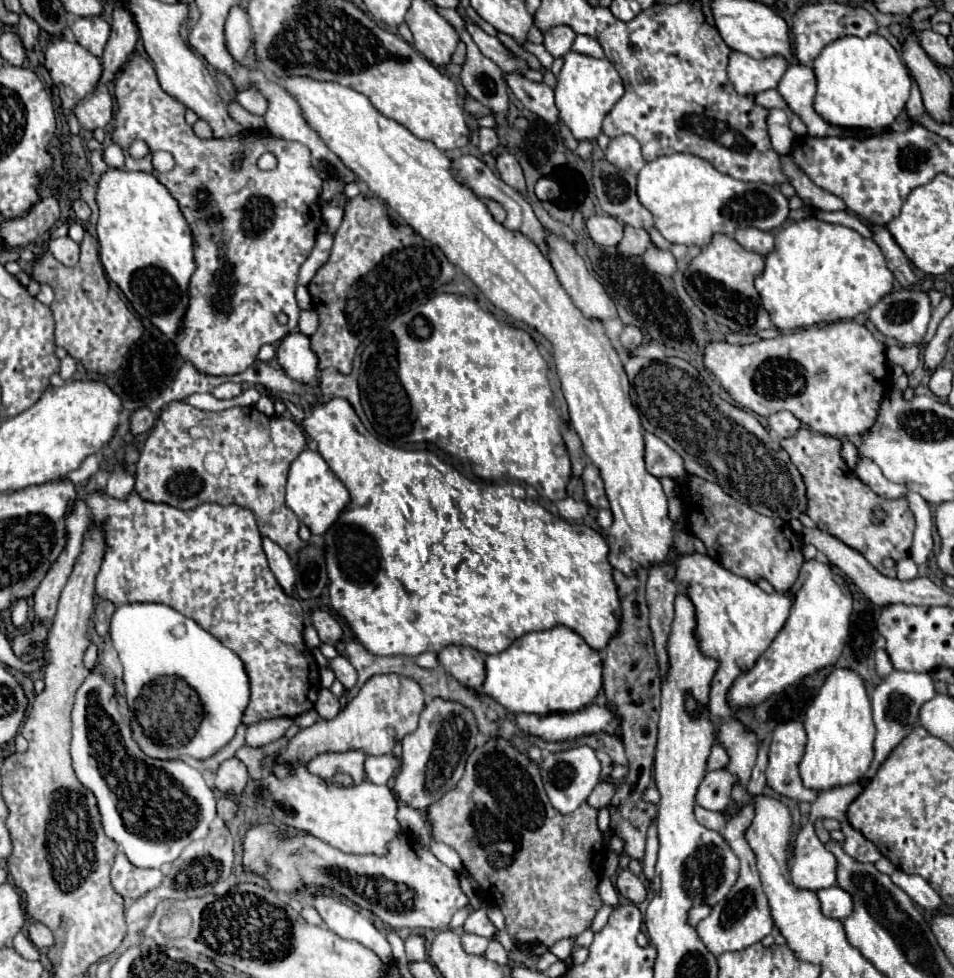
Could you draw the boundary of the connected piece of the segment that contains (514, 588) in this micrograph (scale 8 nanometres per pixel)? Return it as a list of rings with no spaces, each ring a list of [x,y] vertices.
[[[334,398],[328,404],[316,404],[310,412],[310,416],[302,422],[304,430],[312,440],[318,442],[318,452],[322,458],[328,462],[332,472],[338,476],[342,484],[346,484],[350,492],[350,510],[344,510],[338,522],[324,534],[326,540],[326,566],[328,566],[328,576],[330,576],[330,602],[332,608],[344,616],[356,634],[356,638],[362,642],[362,646],[378,656],[418,656],[422,652],[438,652],[444,646],[450,644],[460,644],[460,646],[470,646],[478,648],[482,654],[498,654],[506,650],[512,640],[536,632],[536,630],[550,630],[558,624],[572,628],[576,634],[580,634],[586,644],[592,650],[604,650],[618,634],[618,622],[622,618],[622,608],[620,608],[620,598],[618,598],[618,588],[612,578],[612,564],[608,562],[608,542],[604,540],[602,534],[596,530],[584,526],[584,524],[570,524],[558,516],[552,516],[548,510],[544,510],[538,502],[530,500],[520,484],[494,484],[494,482],[472,482],[464,478],[460,472],[456,472],[452,466],[444,464],[438,456],[434,456],[428,450],[400,450],[400,448],[390,448],[382,444],[378,438],[374,438],[360,422],[356,416],[354,408],[342,400]]]

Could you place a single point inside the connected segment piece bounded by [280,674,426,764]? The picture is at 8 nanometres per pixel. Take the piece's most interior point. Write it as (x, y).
(387, 707)

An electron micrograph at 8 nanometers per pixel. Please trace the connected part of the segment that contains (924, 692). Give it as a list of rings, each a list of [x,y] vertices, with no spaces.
[[[894,670],[888,674],[874,690],[872,694],[872,710],[874,710],[874,724],[876,724],[876,742],[874,742],[874,762],[868,770],[868,774],[860,780],[864,786],[870,782],[878,770],[878,766],[888,758],[888,754],[910,734],[910,730],[918,724],[918,712],[924,702],[936,696],[934,690],[934,680],[930,674],[920,674],[920,672],[900,672]]]

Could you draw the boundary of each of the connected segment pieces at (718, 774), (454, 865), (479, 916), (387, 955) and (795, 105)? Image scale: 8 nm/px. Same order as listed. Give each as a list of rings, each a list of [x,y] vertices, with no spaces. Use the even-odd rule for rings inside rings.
[[[728,770],[708,772],[696,794],[698,804],[706,810],[718,810],[718,812],[730,810],[730,806],[732,806],[730,794],[732,794],[732,786],[736,782],[738,782],[738,778],[734,774],[730,774]]]
[[[430,836],[430,850],[438,856],[440,862],[444,862],[446,866],[450,866],[452,870],[460,870],[460,868],[462,868],[462,862],[460,862],[458,854],[456,854],[452,848],[448,848],[446,844],[436,844],[436,842],[432,840],[432,836]]]
[[[480,904],[480,910],[476,910],[474,914],[470,914],[468,916],[468,920],[464,922],[464,932],[470,932],[470,934],[478,934],[478,936],[484,936],[484,938],[492,938],[494,936],[494,926],[492,926],[492,922],[488,920],[488,916],[486,916],[486,906],[484,904]]]
[[[316,896],[312,900],[312,906],[324,918],[326,926],[340,938],[356,940],[368,948],[378,948],[378,956],[384,962],[392,960],[392,950],[386,936],[380,930],[376,930],[376,926],[370,920],[364,920],[364,916],[358,910],[330,896]]]
[[[794,64],[786,70],[778,84],[778,94],[784,98],[788,108],[806,124],[810,136],[874,136],[886,132],[888,128],[878,130],[856,130],[856,128],[842,128],[832,126],[822,120],[820,114],[814,110],[814,94],[816,94],[816,76],[812,68],[804,64]]]

